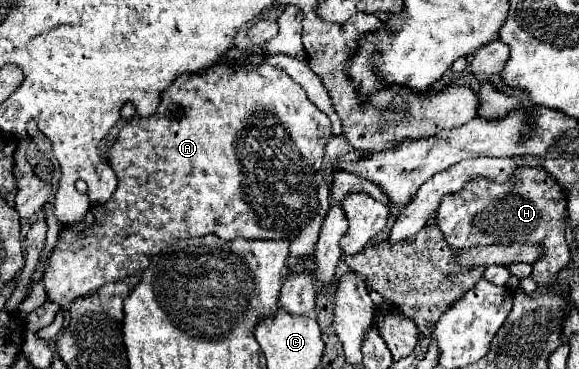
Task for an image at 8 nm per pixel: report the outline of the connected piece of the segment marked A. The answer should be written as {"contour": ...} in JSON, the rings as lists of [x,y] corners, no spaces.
{"contour":[[[226,62],[226,64],[212,66],[206,74],[200,74],[200,76],[190,76],[190,74],[178,76],[174,80],[174,84],[170,88],[166,88],[166,92],[162,92],[162,102],[160,102],[158,110],[154,112],[154,116],[132,118],[120,130],[116,142],[110,146],[110,150],[108,150],[110,166],[118,176],[118,188],[112,194],[112,198],[104,204],[92,206],[80,222],[64,226],[60,230],[56,248],[54,248],[52,258],[50,258],[50,266],[44,274],[44,286],[46,286],[48,300],[52,300],[60,306],[68,306],[76,298],[84,296],[86,292],[94,292],[108,282],[118,282],[118,280],[124,280],[128,276],[142,274],[148,268],[148,260],[152,258],[152,254],[158,254],[164,246],[168,246],[176,238],[188,238],[188,236],[216,234],[222,240],[236,240],[236,238],[286,240],[290,244],[290,256],[288,256],[288,262],[286,262],[288,268],[294,268],[294,264],[300,264],[300,262],[314,266],[314,250],[316,250],[316,242],[318,242],[320,224],[322,224],[322,220],[324,220],[324,216],[330,208],[330,192],[328,192],[328,184],[322,176],[324,146],[326,146],[330,136],[332,136],[330,118],[324,112],[320,112],[306,98],[306,92],[302,90],[302,86],[296,84],[280,66],[270,66],[270,64],[264,62],[258,68],[246,68],[246,66],[238,66],[234,62]]]}

